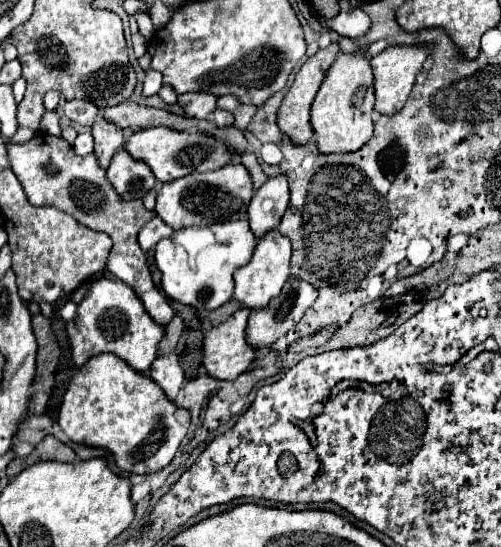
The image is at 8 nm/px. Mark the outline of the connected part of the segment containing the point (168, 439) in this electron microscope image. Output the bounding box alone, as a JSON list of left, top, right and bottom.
[57,355,191,473]

